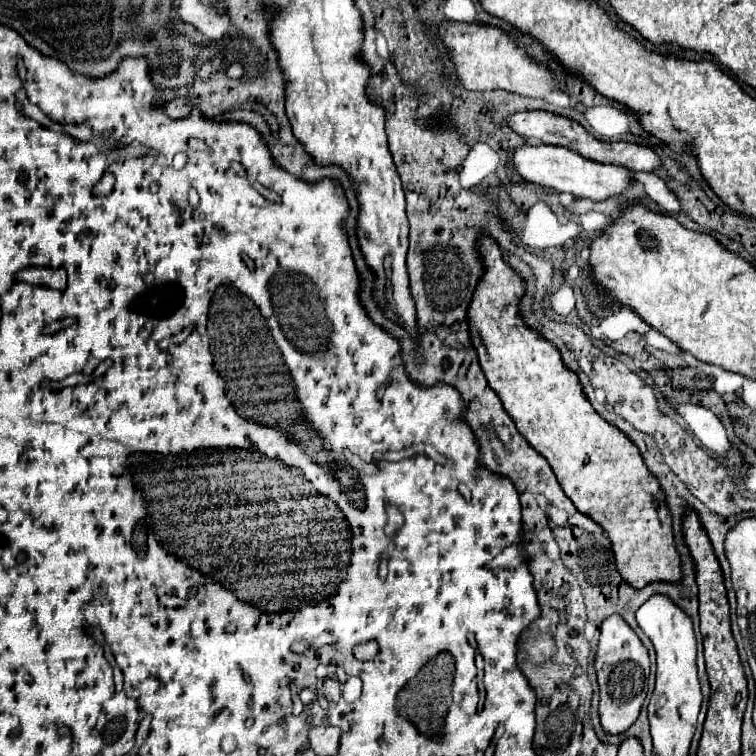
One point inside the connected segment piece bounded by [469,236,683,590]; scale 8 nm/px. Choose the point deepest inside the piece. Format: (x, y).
(603, 473)

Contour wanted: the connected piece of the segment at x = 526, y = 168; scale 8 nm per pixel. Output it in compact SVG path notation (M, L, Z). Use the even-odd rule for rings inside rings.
M523 144L523 146L515 148L513 150L513 166L515 166L517 174L527 182L555 188L555 190L571 194L571 196L591 198L591 200L605 200L607 196L621 194L631 182L627 168L593 162L569 148L551 146L551 144L537 144L537 146Z

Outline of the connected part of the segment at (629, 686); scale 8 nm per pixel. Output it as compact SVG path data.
M613 614L601 624L601 638L595 654L595 672L599 682L599 722L605 734L623 734L637 718L647 696L649 654L639 636Z

